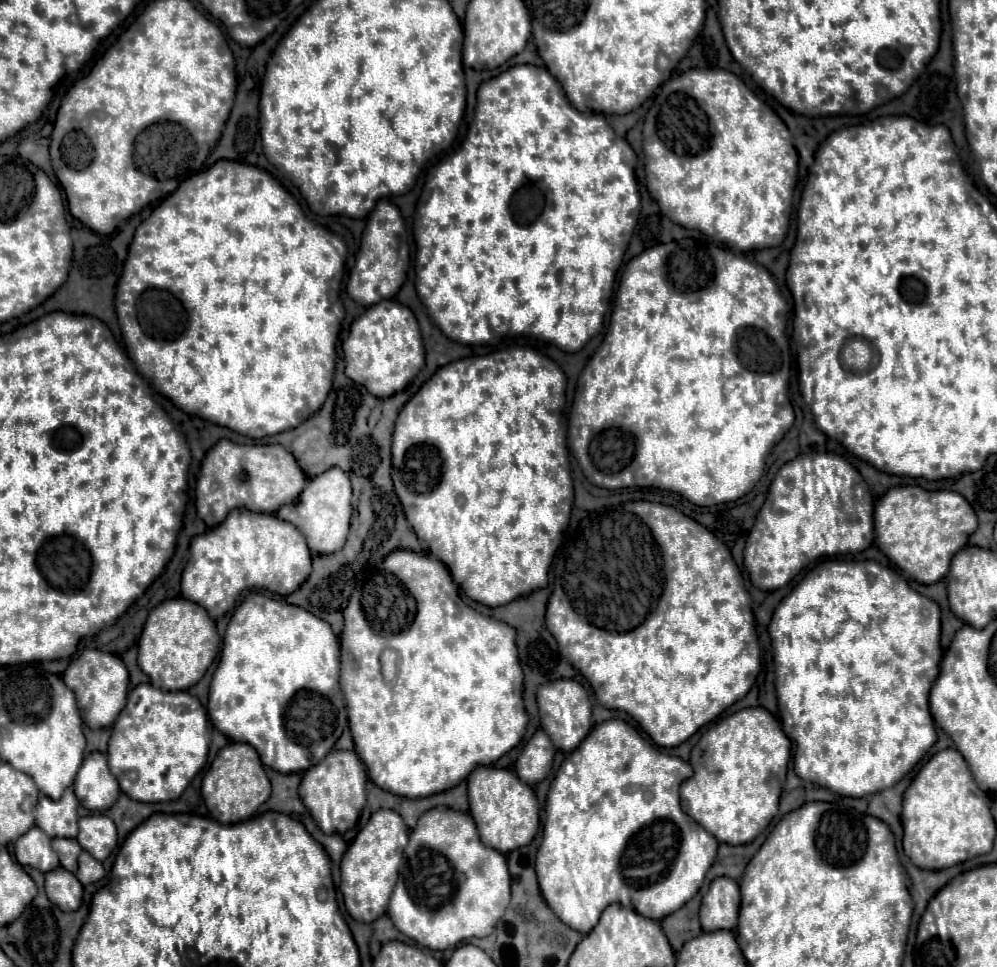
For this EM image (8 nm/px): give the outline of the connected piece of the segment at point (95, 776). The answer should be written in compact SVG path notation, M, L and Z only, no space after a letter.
M92 751L86 755L76 779L74 793L78 801L90 811L106 811L120 795L118 781L110 775L106 755Z

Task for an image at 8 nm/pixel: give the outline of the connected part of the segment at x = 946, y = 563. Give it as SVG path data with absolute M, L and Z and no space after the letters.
M918 485L892 487L876 505L874 531L880 551L918 583L936 583L948 569L956 551L976 531L976 513L966 499L954 491L926 491Z

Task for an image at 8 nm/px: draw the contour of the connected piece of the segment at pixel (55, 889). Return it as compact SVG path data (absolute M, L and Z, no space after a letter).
M58 867L46 873L44 889L48 899L62 911L76 911L82 903L82 885L64 867Z

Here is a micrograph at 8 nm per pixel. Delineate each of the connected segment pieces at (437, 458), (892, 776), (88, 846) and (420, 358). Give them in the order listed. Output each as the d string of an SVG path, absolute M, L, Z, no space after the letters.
M514 346L502 351L494 351L484 357L458 359L454 363L440 367L398 413L394 435L392 435L392 481L394 481L394 491L400 497L400 503L404 507L406 519L414 527L418 539L422 539L428 545L430 553L450 569L450 575L460 585L460 589L470 599L482 605L500 607L514 601L528 589L546 587L548 567L560 545L563 531L568 525L568 517L574 501L574 487L572 487L568 449L566 449L566 431L562 427L560 413L560 409L564 409L566 403L564 391L566 391L566 375L560 371L560 367L554 361L550 363L534 349Z
M824 561L822 565L814 567L788 597L782 599L782 603L772 615L768 633L772 639L772 651L774 651L776 695L778 695L782 729L790 737L790 741L794 741L796 745L794 771L800 779L832 789L844 797L866 797L876 791L888 789L896 781L900 781L922 759L922 755L934 745L936 729L934 729L932 715L928 711L928 693L930 693L932 681L938 675L938 665L942 659L940 609L932 599L916 593L896 571L880 565L878 561L858 561L858 563Z
M86 815L78 819L76 841L84 851L94 855L94 859L104 861L116 847L116 825L106 815Z
M392 299L372 305L352 325L350 333L342 343L346 375L362 383L374 397L390 397L402 391L414 375L424 367L424 347L414 313Z

